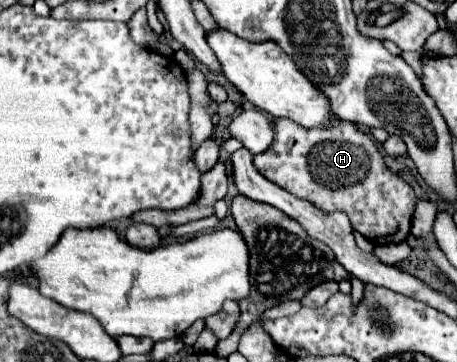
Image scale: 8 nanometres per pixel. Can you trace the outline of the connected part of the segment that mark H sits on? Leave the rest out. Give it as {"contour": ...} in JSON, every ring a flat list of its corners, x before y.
{"contour":[[339,117,329,119,327,127,305,129,289,119,273,121,275,139,265,153,253,155,257,171,269,181,287,189,295,197,311,201,323,211,343,211,353,229,375,245,401,243,409,237,411,215,415,209,413,189,393,175,375,145,375,141,357,131,353,123]]}

